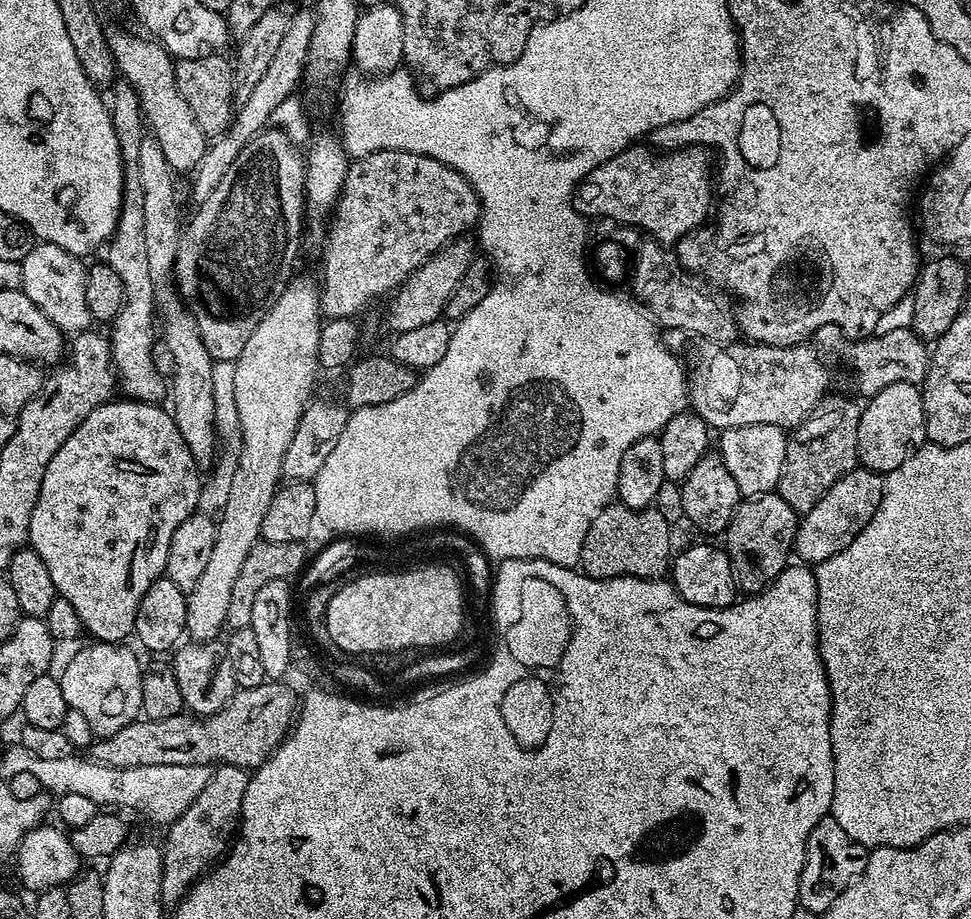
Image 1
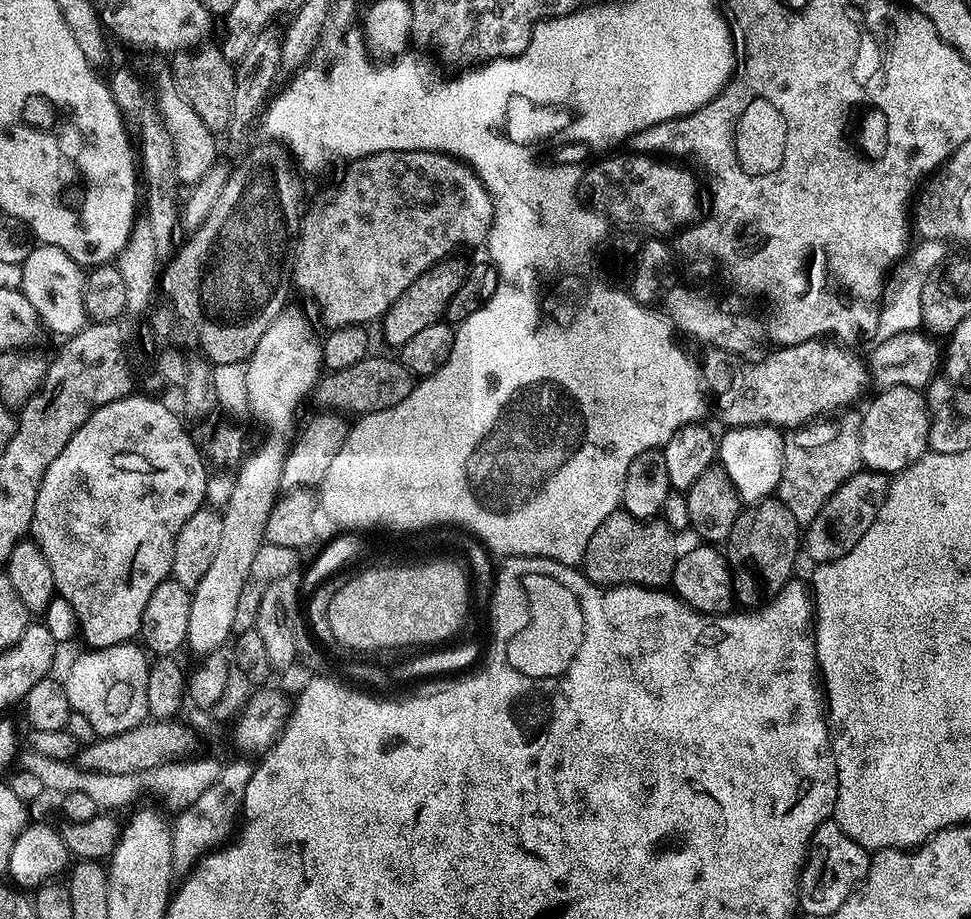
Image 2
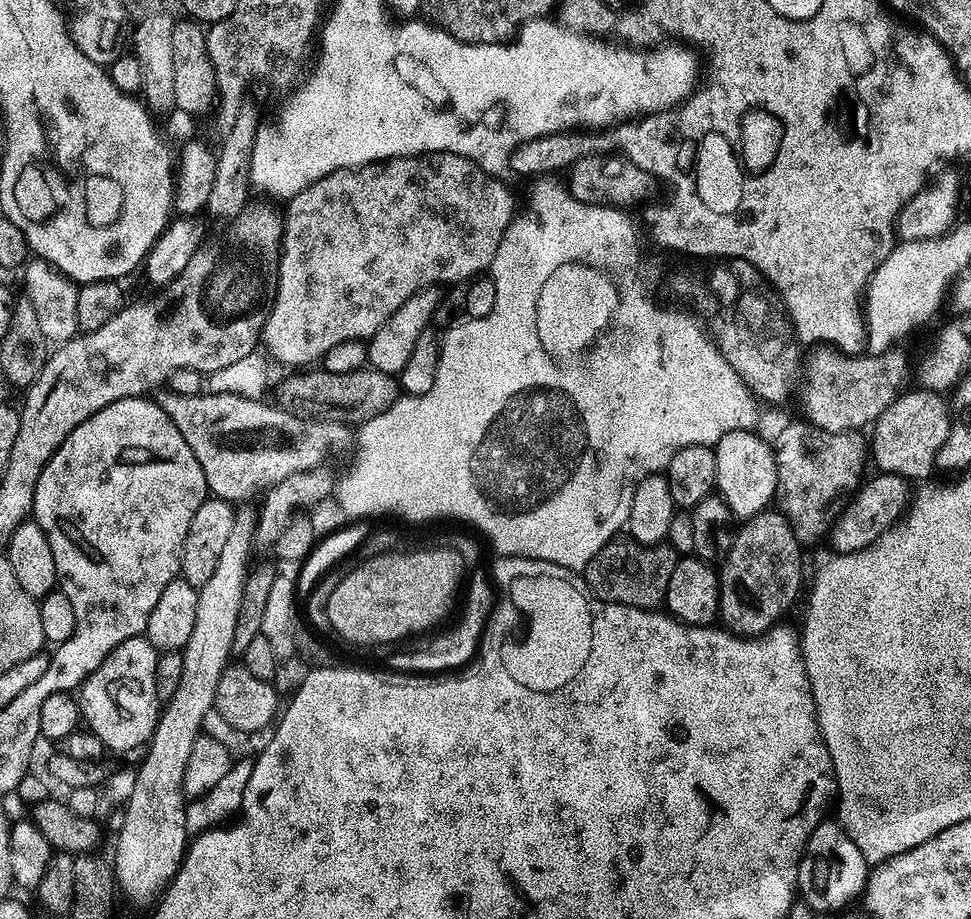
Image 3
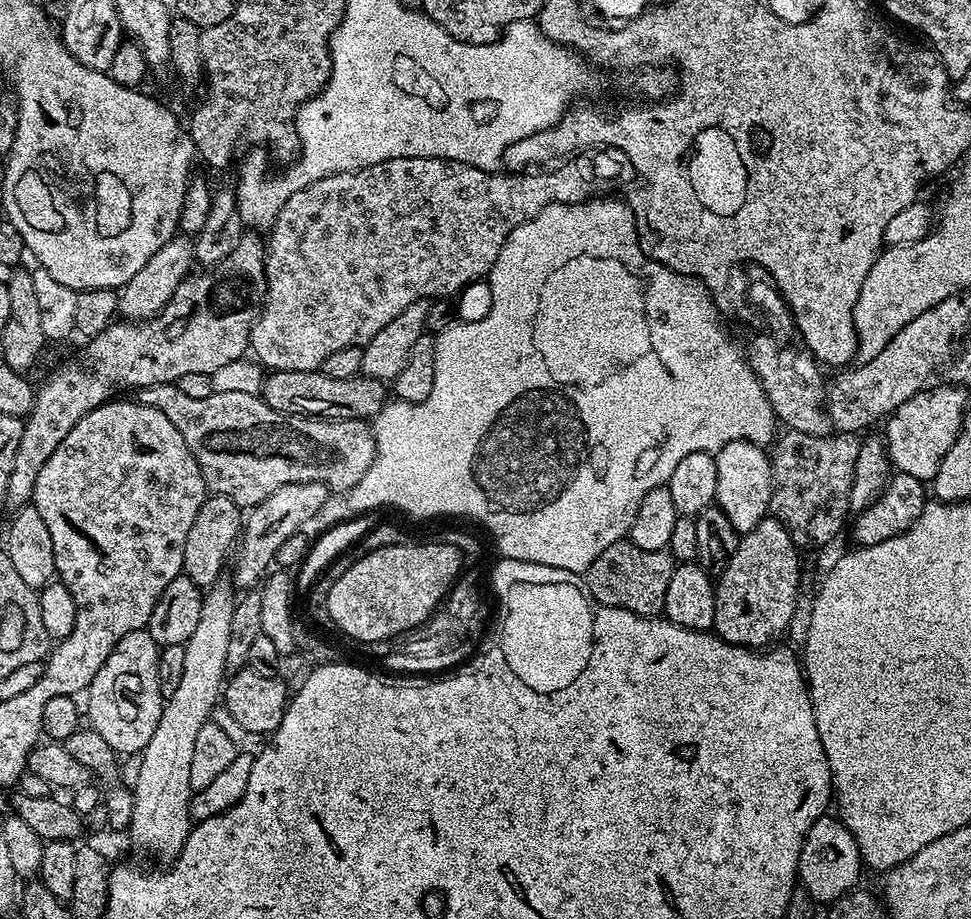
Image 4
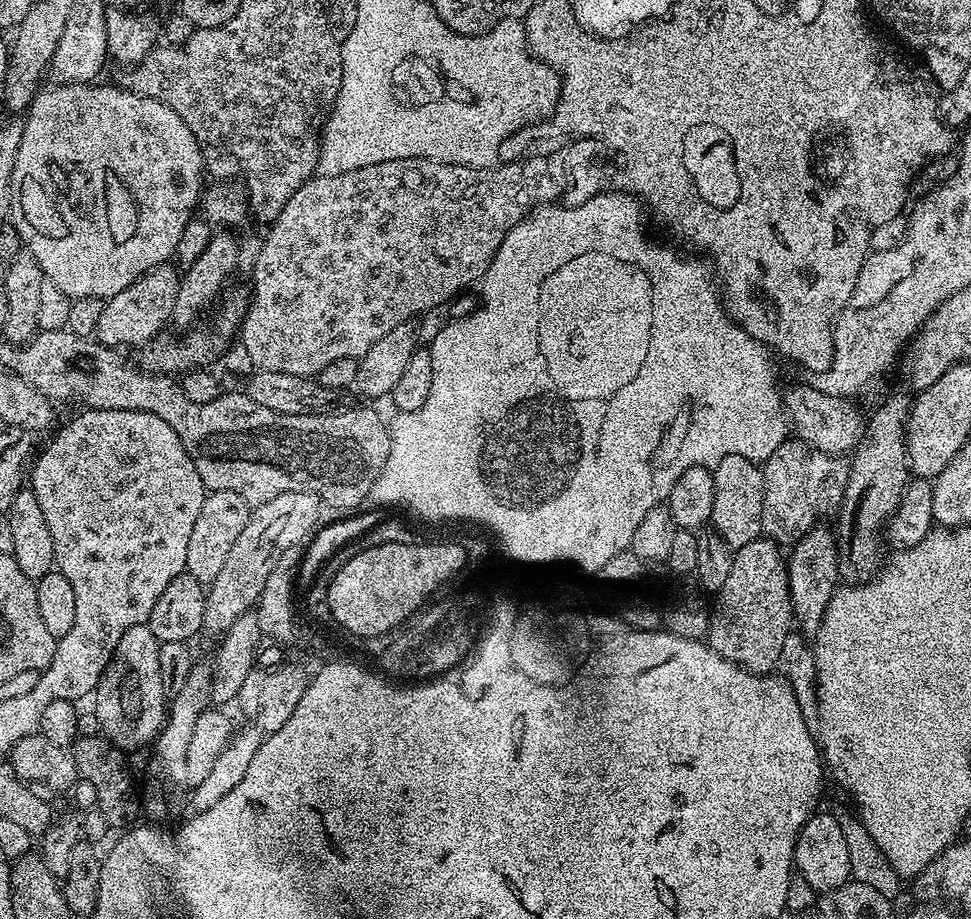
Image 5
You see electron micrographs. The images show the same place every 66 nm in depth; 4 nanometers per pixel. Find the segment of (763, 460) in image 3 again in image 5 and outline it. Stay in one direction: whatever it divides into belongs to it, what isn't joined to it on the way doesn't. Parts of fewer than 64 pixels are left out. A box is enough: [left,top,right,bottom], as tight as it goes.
[711,456,764,550]

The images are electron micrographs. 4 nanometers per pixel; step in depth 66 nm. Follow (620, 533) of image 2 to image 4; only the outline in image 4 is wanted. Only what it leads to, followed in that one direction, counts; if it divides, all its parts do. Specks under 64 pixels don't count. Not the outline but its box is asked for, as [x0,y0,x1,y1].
[582,538,677,617]

